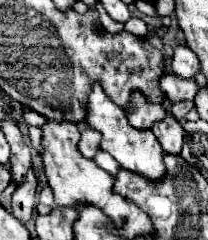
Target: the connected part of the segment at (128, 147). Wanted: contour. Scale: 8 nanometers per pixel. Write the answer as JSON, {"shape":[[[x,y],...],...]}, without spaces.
{"shape":[[[92,83],[92,89],[88,93],[88,103],[86,103],[86,123],[92,127],[92,129],[98,129],[102,133],[102,143],[100,147],[104,151],[108,151],[118,163],[120,167],[128,169],[128,171],[134,171],[134,173],[140,173],[140,175],[148,175],[148,179],[156,179],[156,177],[162,177],[164,175],[164,149],[160,147],[156,135],[146,129],[136,129],[136,127],[130,127],[128,119],[126,119],[126,113],[122,107],[118,107],[106,93],[104,89],[100,87],[100,83]]]}

